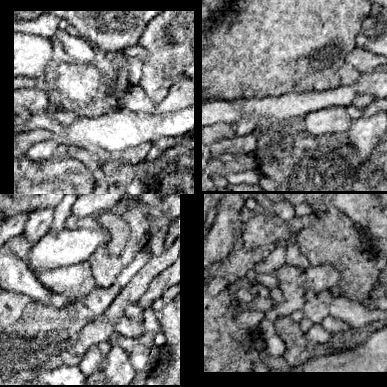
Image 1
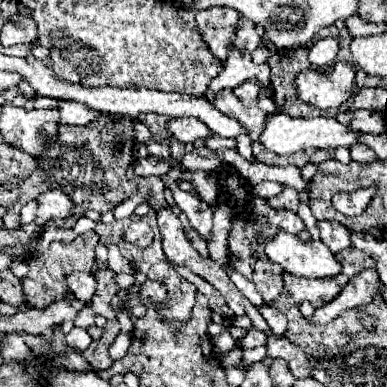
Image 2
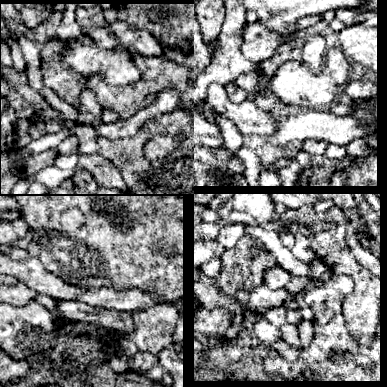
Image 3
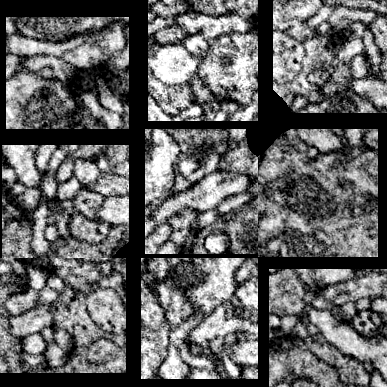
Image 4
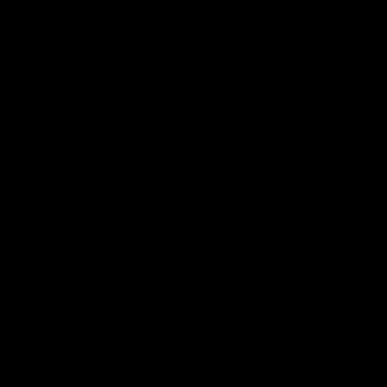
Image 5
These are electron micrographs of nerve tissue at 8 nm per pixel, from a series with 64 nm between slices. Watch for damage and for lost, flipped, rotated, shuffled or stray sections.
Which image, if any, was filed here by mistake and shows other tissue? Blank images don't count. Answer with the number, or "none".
none

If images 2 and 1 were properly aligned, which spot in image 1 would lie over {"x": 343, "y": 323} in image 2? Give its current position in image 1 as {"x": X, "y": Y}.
{"x": 31, "y": 309}

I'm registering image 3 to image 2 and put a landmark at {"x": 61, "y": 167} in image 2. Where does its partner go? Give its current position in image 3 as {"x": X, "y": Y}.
{"x": 50, "y": 363}

